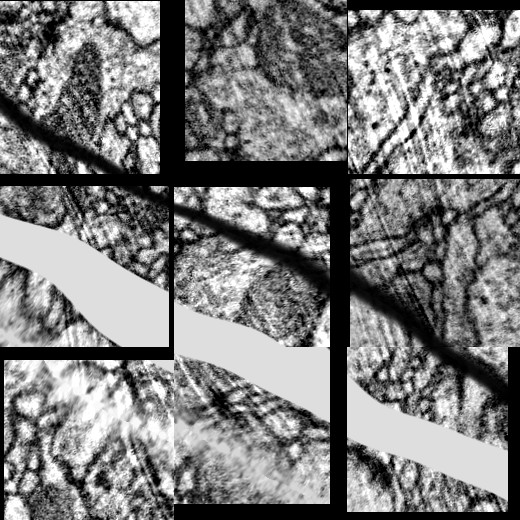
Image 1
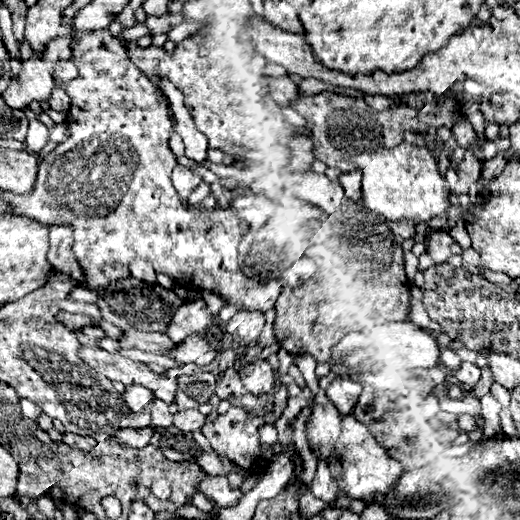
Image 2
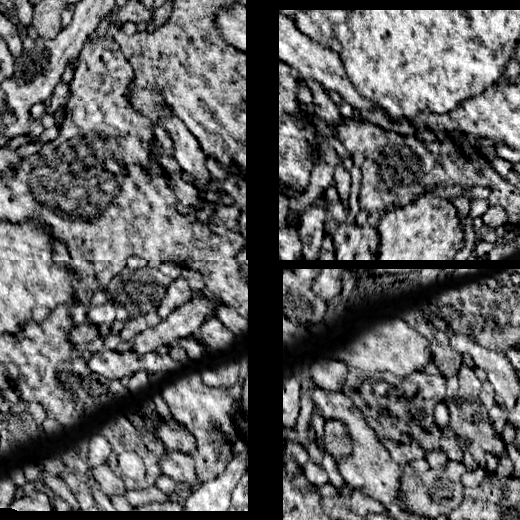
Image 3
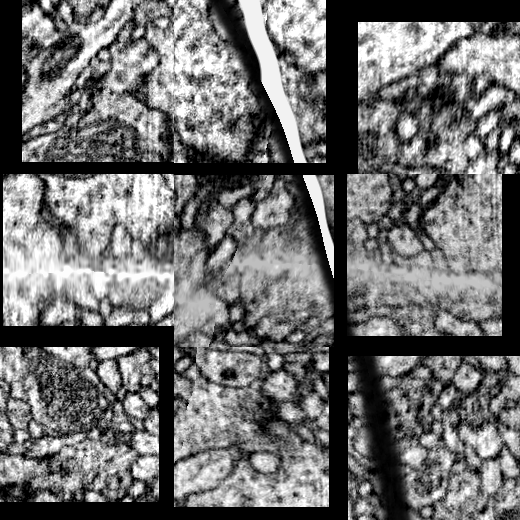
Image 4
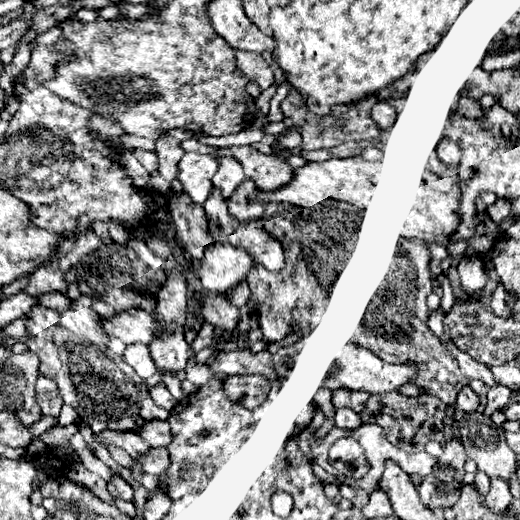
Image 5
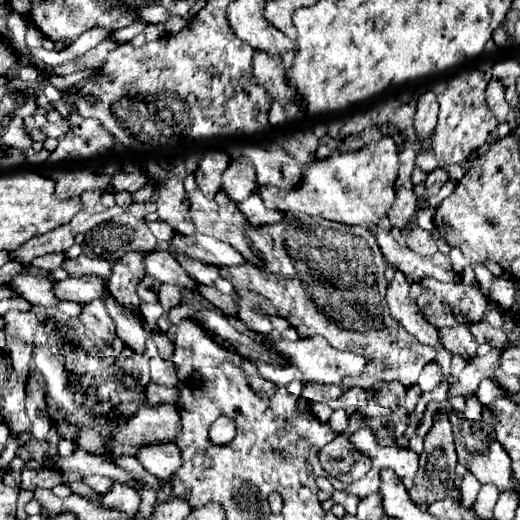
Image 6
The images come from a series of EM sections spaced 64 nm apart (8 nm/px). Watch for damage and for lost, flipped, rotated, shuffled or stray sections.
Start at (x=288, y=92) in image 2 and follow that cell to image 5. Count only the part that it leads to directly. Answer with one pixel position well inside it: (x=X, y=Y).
(x=254, y=66)

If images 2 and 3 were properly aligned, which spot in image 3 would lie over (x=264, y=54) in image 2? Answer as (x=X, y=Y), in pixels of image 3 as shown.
(x=308, y=73)

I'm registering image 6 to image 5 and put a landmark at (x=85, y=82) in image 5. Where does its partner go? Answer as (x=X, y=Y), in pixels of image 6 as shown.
(x=130, y=110)

